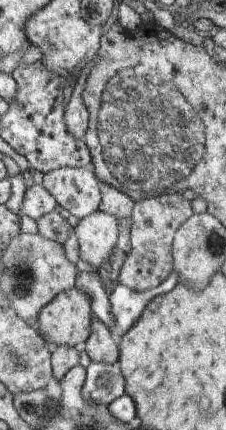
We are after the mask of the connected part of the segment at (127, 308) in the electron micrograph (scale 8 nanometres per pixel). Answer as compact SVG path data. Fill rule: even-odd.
M172 270L158 286L149 288L148 290L133 291L117 283L112 292L107 296L112 315L110 332L122 337L138 320L146 304L155 296L166 294L169 290L172 290L176 283L177 276Z

